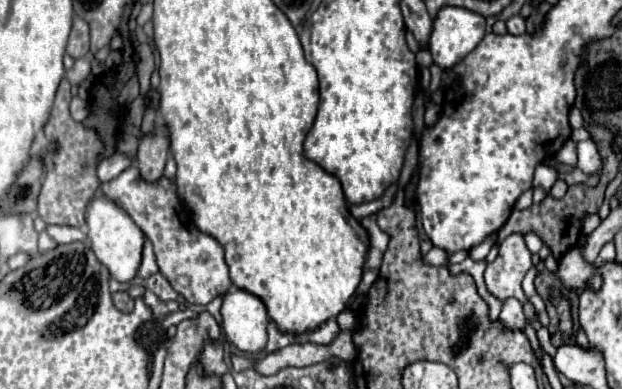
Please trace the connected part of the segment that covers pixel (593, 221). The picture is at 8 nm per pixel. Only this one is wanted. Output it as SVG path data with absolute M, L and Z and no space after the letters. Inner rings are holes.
M586 214L584 220L582 220L582 234L588 236L590 232L594 232L598 226L600 226L600 216L598 214Z

